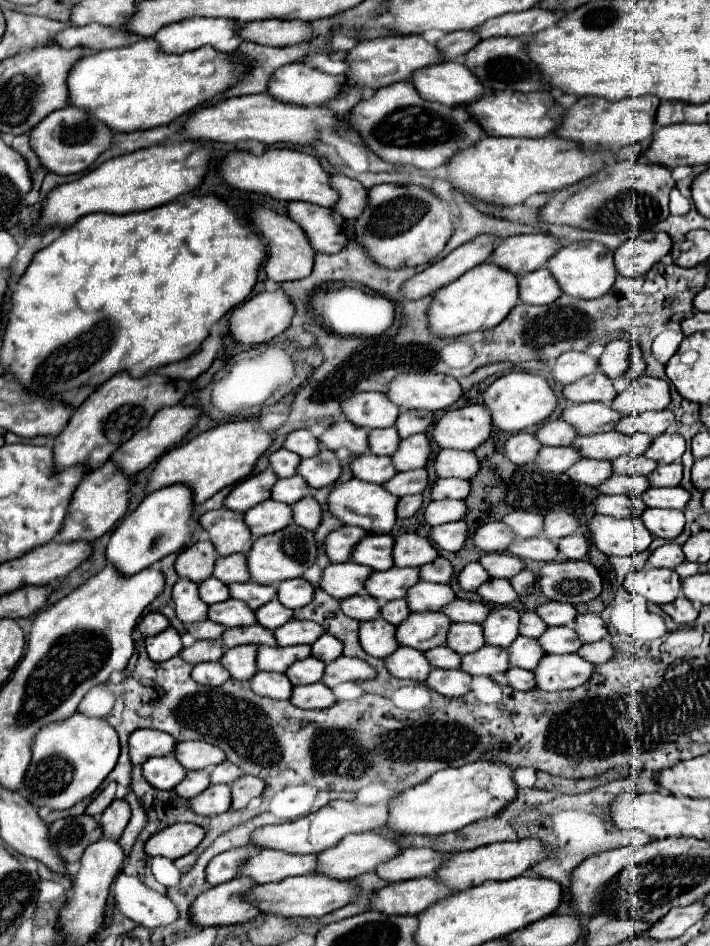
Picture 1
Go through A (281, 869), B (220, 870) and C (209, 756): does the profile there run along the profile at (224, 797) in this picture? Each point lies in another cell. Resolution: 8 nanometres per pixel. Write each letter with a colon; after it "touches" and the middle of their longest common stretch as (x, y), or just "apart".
A: apart
B: apart
C: apart

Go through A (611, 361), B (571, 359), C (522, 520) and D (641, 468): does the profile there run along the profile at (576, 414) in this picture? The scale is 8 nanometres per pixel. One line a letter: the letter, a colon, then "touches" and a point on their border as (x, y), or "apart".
A: apart
B: apart
C: apart
D: apart

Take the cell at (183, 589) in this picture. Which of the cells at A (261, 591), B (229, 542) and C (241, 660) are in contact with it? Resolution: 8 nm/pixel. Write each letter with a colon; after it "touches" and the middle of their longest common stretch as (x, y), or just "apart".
A: apart
B: apart
C: apart

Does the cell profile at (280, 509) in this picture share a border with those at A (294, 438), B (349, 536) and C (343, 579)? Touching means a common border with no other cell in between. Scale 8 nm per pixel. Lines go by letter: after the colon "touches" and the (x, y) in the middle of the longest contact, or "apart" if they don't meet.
A: apart
B: apart
C: apart

